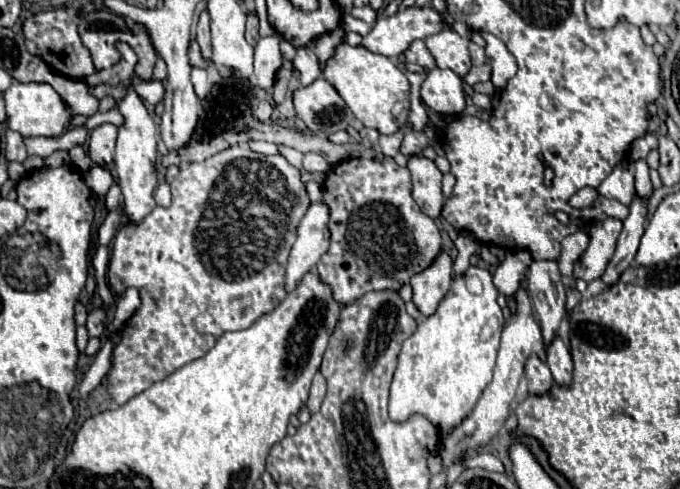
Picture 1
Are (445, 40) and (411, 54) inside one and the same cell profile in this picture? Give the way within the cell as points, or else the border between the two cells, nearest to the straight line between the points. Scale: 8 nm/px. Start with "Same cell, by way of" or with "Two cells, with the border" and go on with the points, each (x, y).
Two cells, with the border (424, 40), (425, 46), (427, 46), (429, 52), (433, 55), (433, 58), (435, 59), (436, 67)

